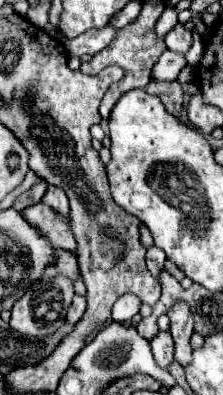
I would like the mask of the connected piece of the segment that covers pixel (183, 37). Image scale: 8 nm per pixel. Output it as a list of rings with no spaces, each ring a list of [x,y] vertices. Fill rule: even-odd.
[[[175,24],[175,28],[169,30],[167,36],[165,36],[167,48],[173,50],[173,52],[181,52],[181,54],[185,54],[189,50],[191,42],[193,42],[191,30],[187,30],[183,24]]]

